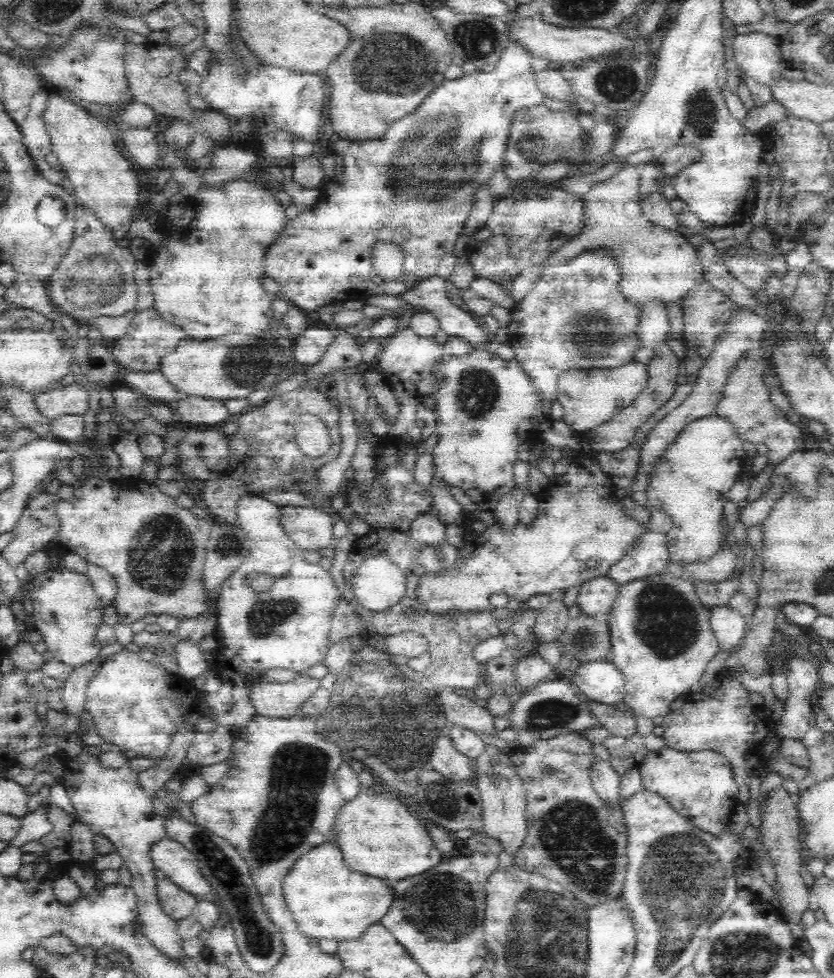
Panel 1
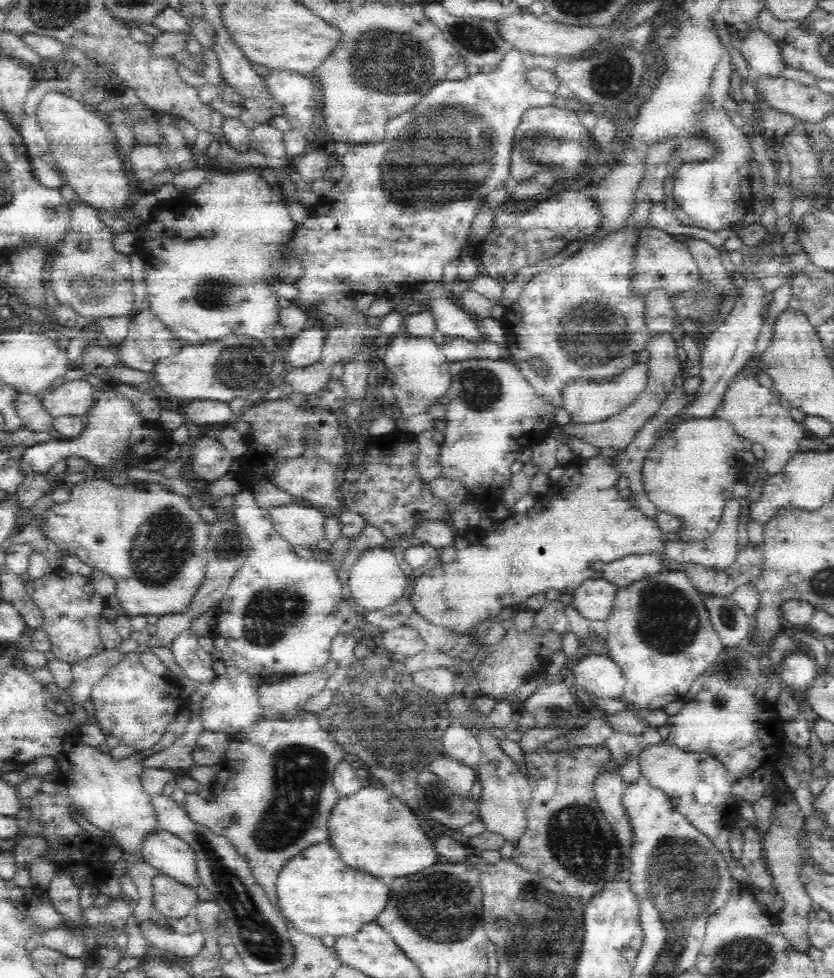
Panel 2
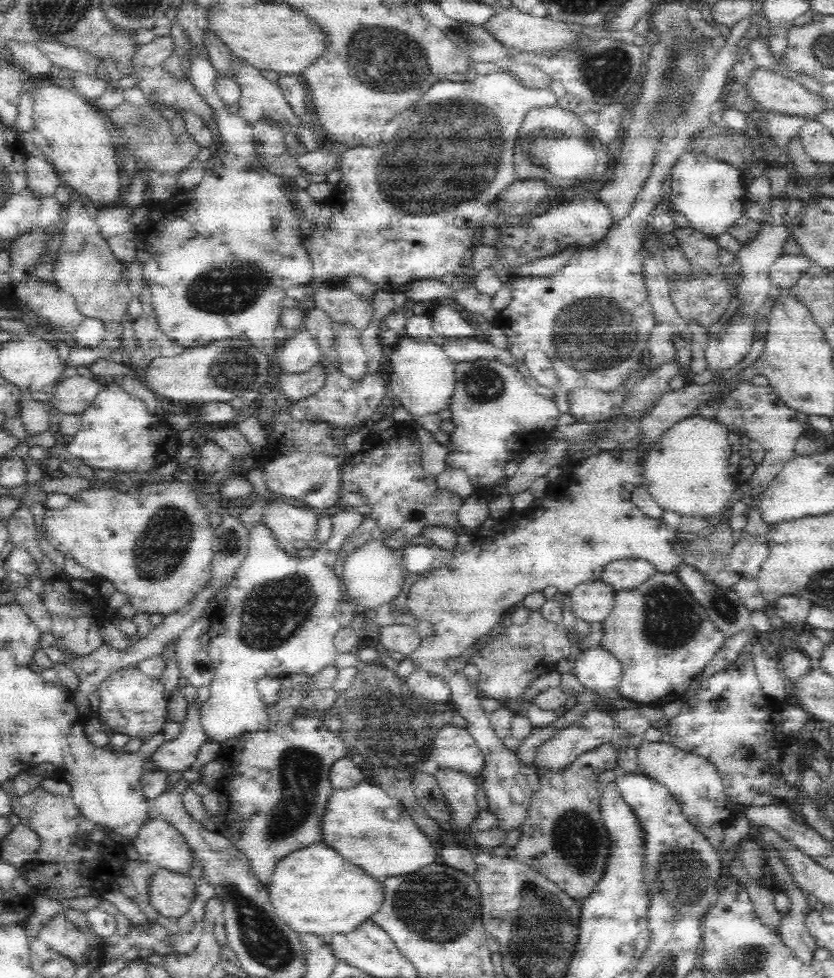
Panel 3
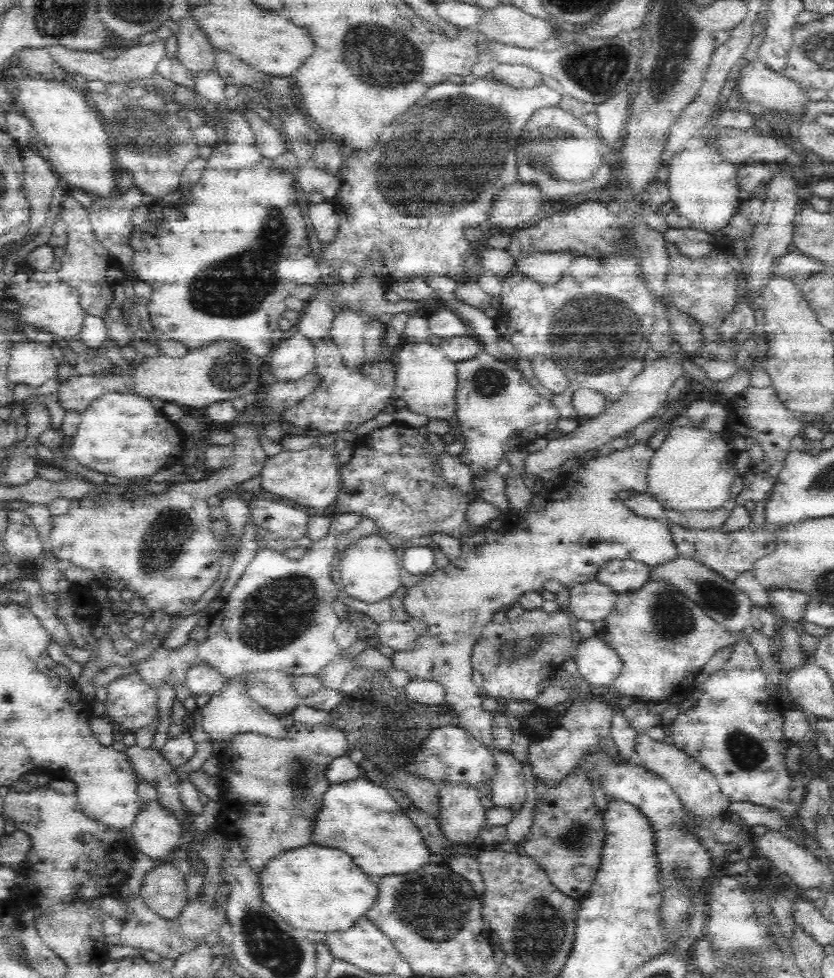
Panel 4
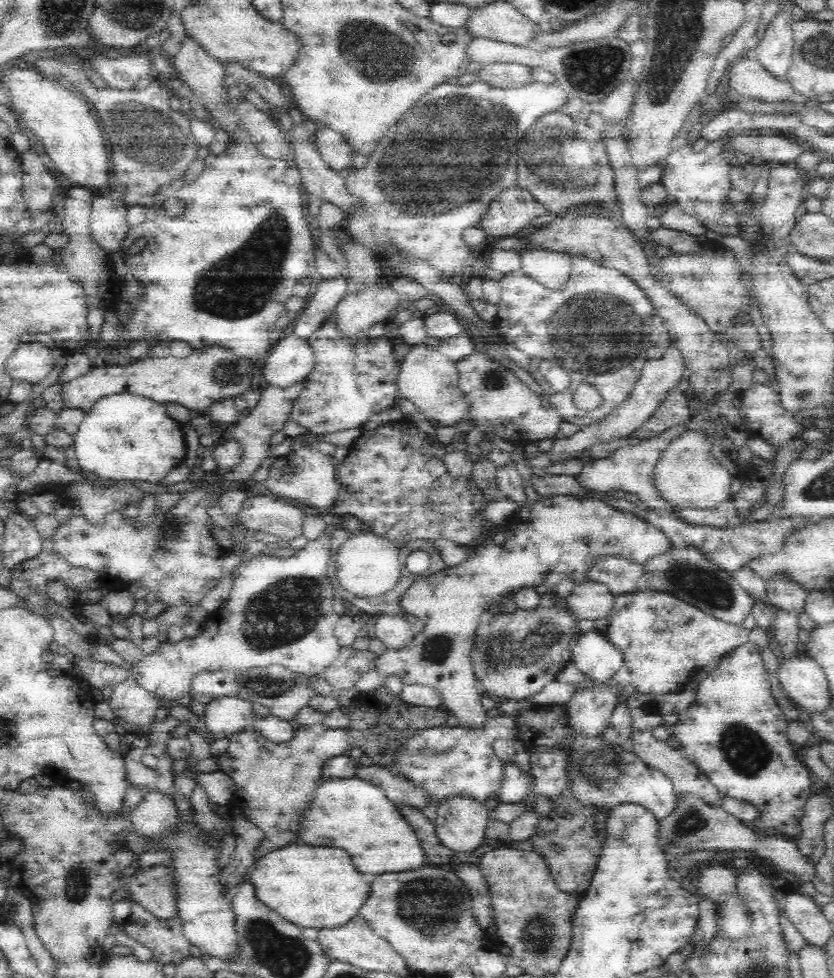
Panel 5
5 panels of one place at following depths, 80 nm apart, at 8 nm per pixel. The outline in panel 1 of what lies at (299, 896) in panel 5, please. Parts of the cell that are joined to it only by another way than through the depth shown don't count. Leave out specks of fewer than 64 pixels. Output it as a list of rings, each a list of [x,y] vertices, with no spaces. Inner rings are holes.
[[[331,842],[320,844],[314,850],[304,853],[291,868],[292,870],[282,879],[282,898],[299,931],[314,941],[322,938],[336,938],[336,940],[358,938],[371,924],[382,920],[392,902],[392,888],[384,880],[378,880],[374,876],[364,876],[360,872],[350,872],[342,862],[338,846]]]

